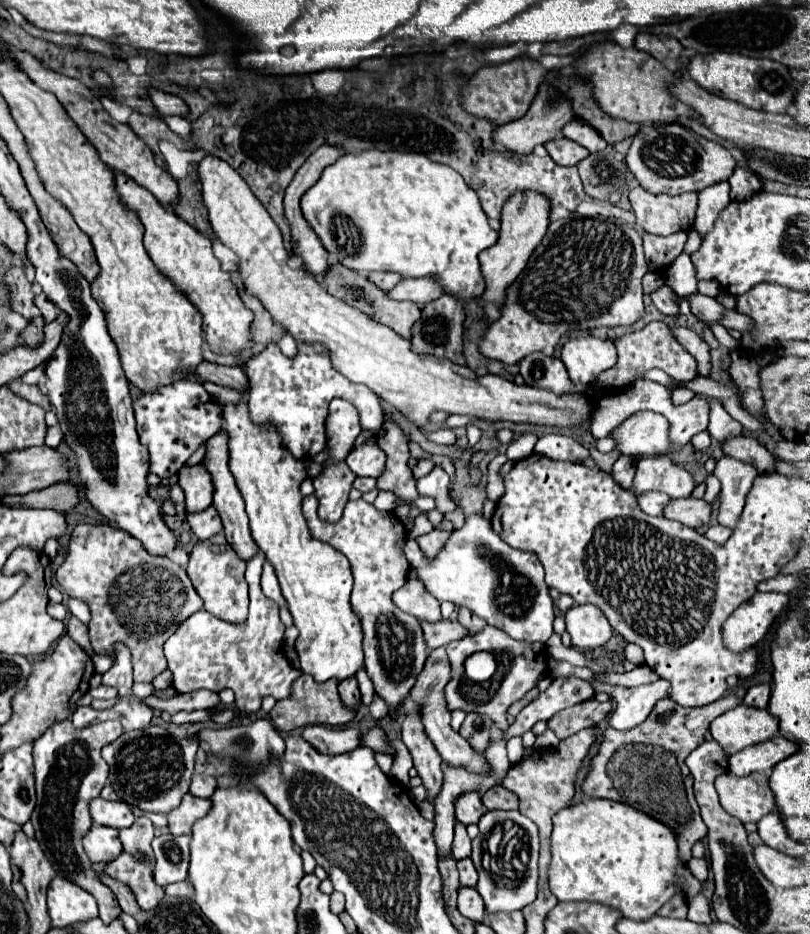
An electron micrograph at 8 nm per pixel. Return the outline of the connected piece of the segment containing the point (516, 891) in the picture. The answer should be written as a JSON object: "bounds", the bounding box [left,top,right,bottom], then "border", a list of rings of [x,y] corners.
{"bounds":[472,810,538,914],"border":[[[518,810],[486,812],[482,820],[478,822],[478,828],[480,828],[478,836],[472,840],[472,862],[478,872],[476,890],[484,898],[486,912],[494,914],[494,912],[522,910],[526,904],[534,902],[536,892],[538,892],[538,828]]]}

